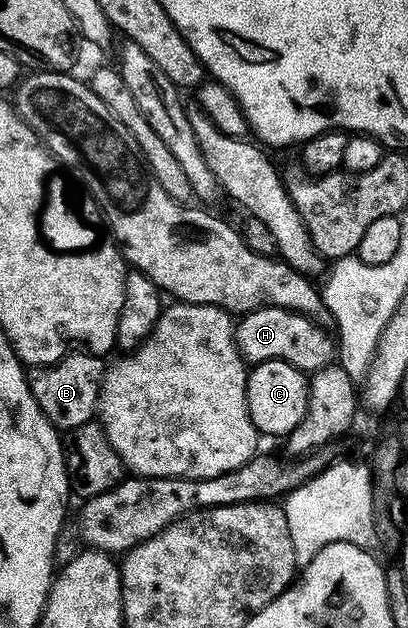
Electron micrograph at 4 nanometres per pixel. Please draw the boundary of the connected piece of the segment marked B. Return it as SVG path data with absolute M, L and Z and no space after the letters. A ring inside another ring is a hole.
M70 352L55 364L35 366L28 371L31 396L35 396L39 408L58 431L68 432L79 428L79 424L94 421L107 369L105 361L104 357L88 352Z

